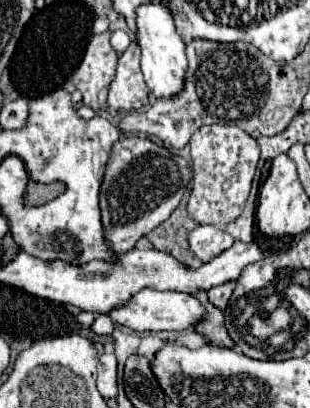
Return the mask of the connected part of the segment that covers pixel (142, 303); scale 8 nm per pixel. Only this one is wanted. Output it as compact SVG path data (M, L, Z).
M145 287L143 291L137 291L135 295L131 295L131 303L127 303L127 307L117 307L115 311L111 311L111 319L119 325L125 325L133 331L163 331L163 329L187 329L193 327L197 321L201 321L205 315L203 305L181 291L155 291L151 287Z

